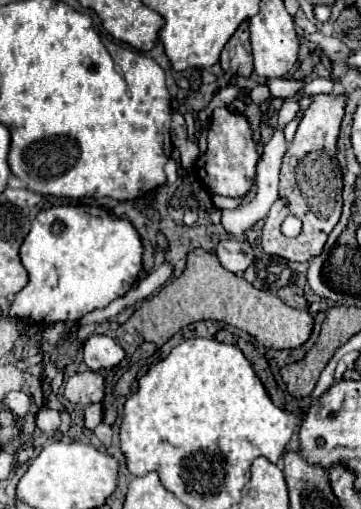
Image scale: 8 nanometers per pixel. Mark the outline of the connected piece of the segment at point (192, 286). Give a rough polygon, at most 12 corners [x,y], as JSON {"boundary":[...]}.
{"boundary":[[194,249],[118,333],[130,357],[216,319],[296,349],[314,318]]}

